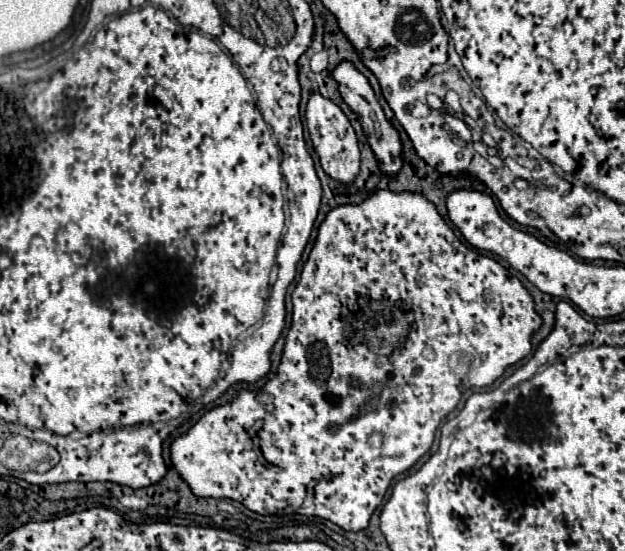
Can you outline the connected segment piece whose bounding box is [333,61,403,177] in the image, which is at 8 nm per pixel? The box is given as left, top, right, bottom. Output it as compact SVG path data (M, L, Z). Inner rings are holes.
M341 61L333 69L333 79L339 85L339 93L341 93L343 101L349 105L349 109L353 113L359 115L361 129L367 135L367 143L369 143L369 147L371 147L371 151L373 151L373 155L375 155L375 159L379 163L381 173L391 175L391 177L397 175L401 171L401 167L403 167L403 157L401 157L403 145L401 145L401 137L399 137L397 129L385 119L385 113L383 113L383 109L381 109L381 105L379 105L379 101L377 101L377 97L375 97L375 93L371 89L367 77L361 71L357 71L351 61Z

